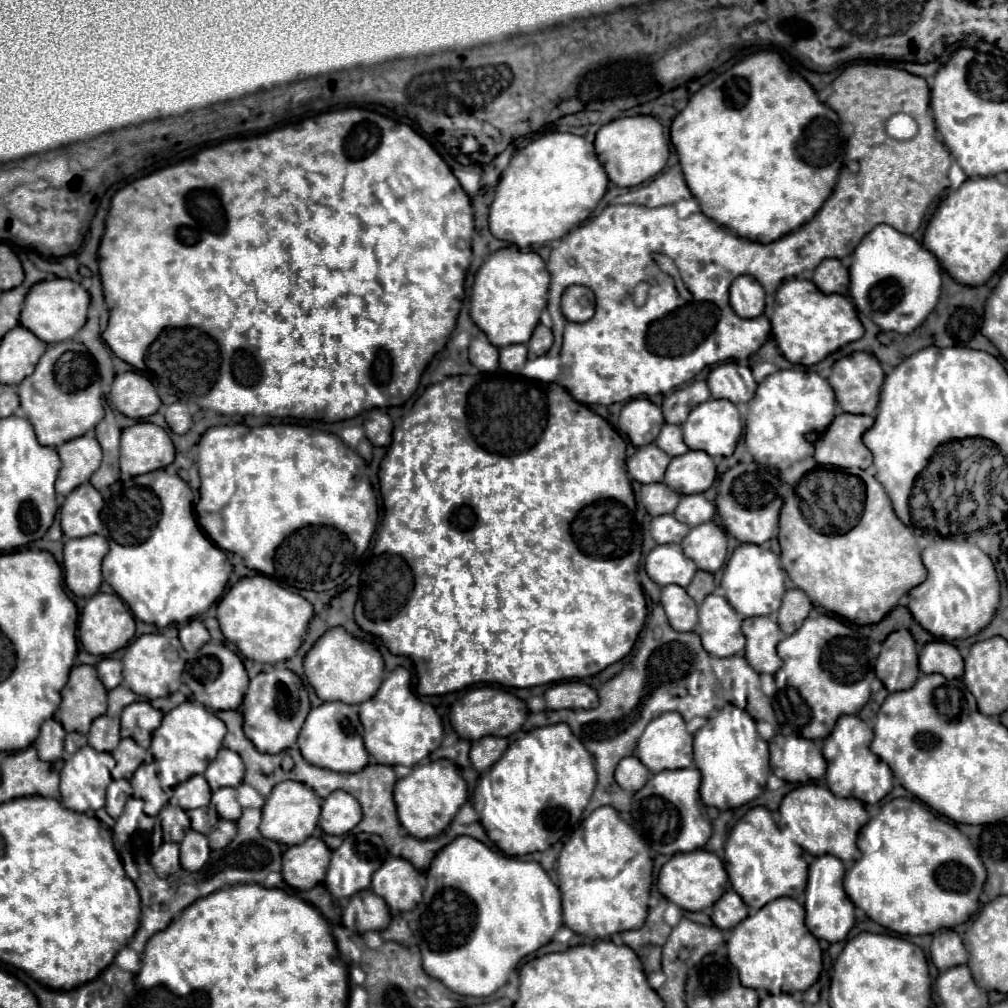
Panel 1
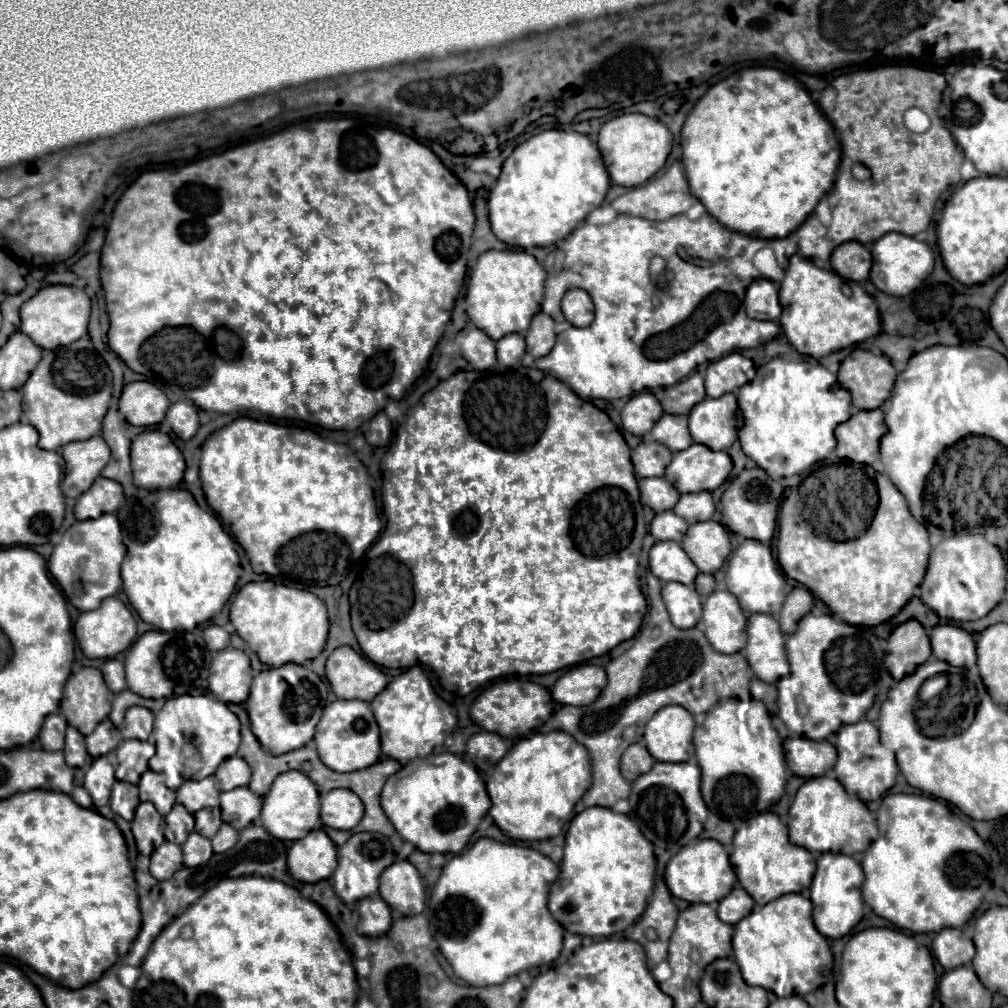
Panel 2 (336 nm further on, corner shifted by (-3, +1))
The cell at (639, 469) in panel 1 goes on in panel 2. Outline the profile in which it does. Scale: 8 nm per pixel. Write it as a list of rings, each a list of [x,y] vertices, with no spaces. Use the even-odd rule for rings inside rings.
[[[640,442],[632,450],[631,460],[638,478],[662,477],[672,452],[660,442]]]

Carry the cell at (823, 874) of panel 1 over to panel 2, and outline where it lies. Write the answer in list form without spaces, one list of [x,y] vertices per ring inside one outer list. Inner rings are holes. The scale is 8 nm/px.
[[[826,852],[818,858],[816,874],[810,886],[810,900],[814,904],[814,912],[812,912],[814,926],[822,936],[832,940],[842,938],[862,920],[862,908],[864,908],[862,894],[860,894],[862,882],[864,882],[862,866],[852,856]]]

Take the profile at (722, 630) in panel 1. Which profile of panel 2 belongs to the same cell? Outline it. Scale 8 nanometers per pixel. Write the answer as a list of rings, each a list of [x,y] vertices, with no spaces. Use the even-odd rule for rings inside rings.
[[[716,590],[704,600],[704,634],[722,654],[740,652],[746,644],[746,616],[738,598],[728,590]]]

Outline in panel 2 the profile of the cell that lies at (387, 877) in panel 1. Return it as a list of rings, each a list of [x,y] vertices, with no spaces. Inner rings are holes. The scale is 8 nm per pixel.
[[[394,862],[380,876],[380,896],[404,916],[420,914],[426,906],[426,892],[418,870],[408,862]]]

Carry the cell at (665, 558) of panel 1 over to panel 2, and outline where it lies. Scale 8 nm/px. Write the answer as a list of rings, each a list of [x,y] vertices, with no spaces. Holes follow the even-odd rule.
[[[656,542],[650,550],[650,570],[656,578],[664,582],[680,582],[692,586],[698,568],[692,564],[684,548],[676,542]]]

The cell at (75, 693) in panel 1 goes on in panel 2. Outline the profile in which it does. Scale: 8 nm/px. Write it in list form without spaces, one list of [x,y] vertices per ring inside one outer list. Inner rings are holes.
[[[80,668],[74,672],[66,686],[60,704],[60,714],[68,724],[84,736],[92,734],[96,724],[110,714],[110,690],[98,668]]]

